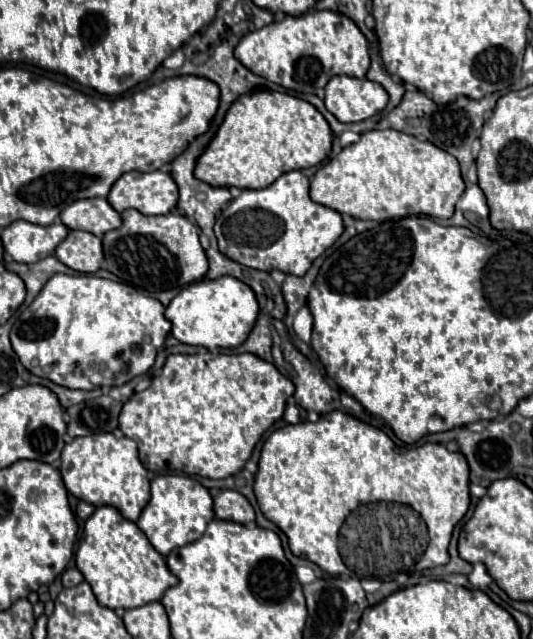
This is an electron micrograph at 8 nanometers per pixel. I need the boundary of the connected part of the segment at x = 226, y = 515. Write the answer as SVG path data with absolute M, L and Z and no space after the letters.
M221 490L215 498L215 516L221 520L237 520L239 524L255 522L255 510L237 490Z

